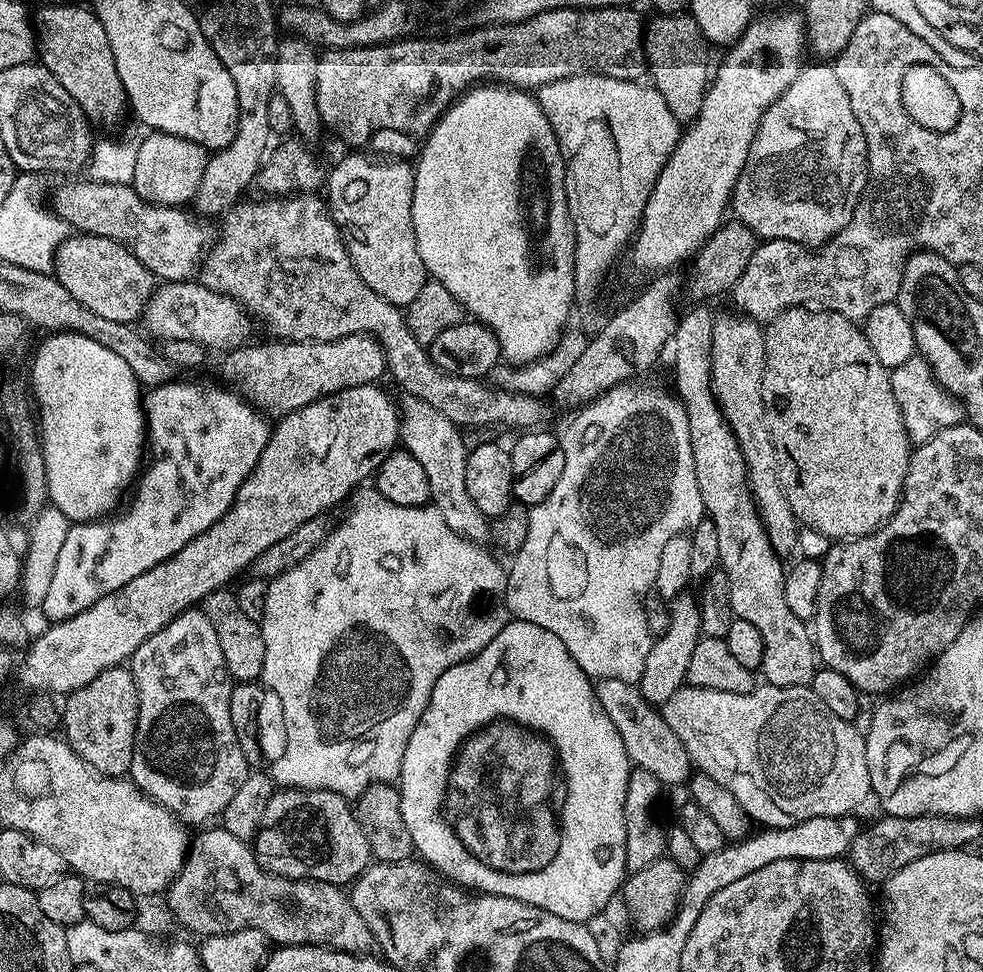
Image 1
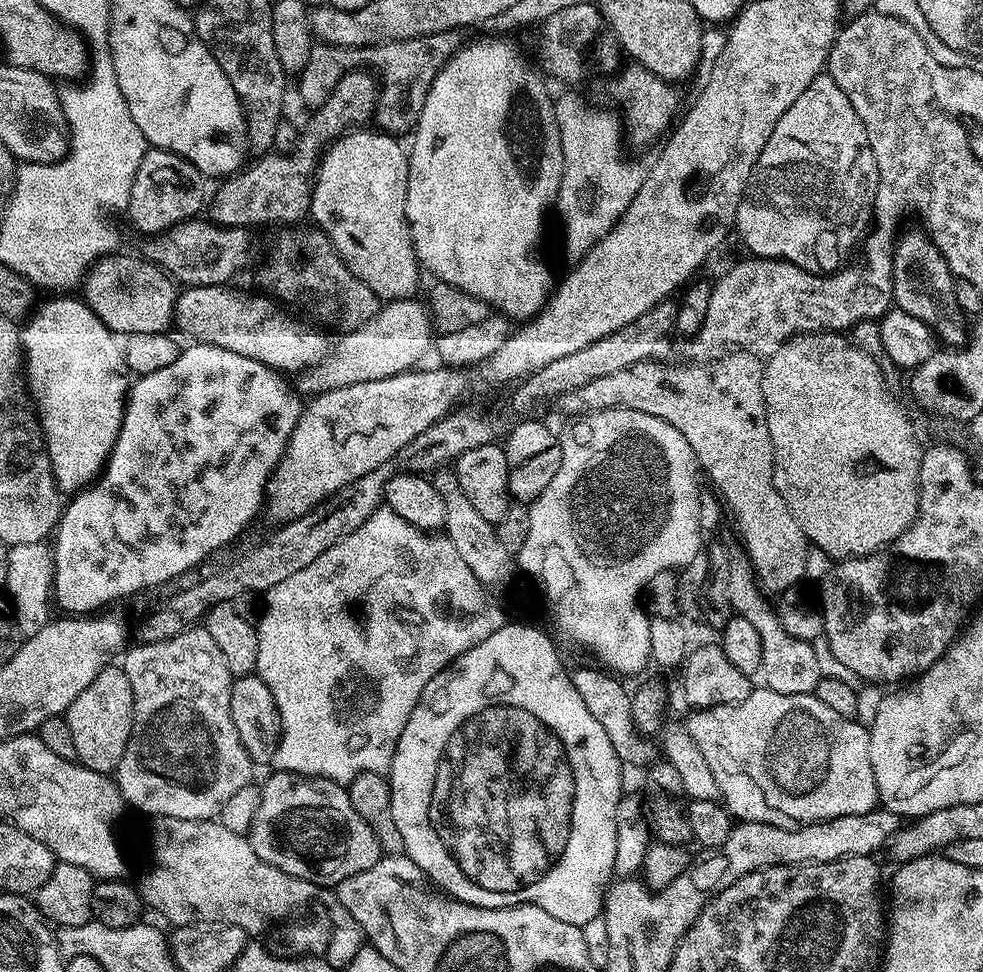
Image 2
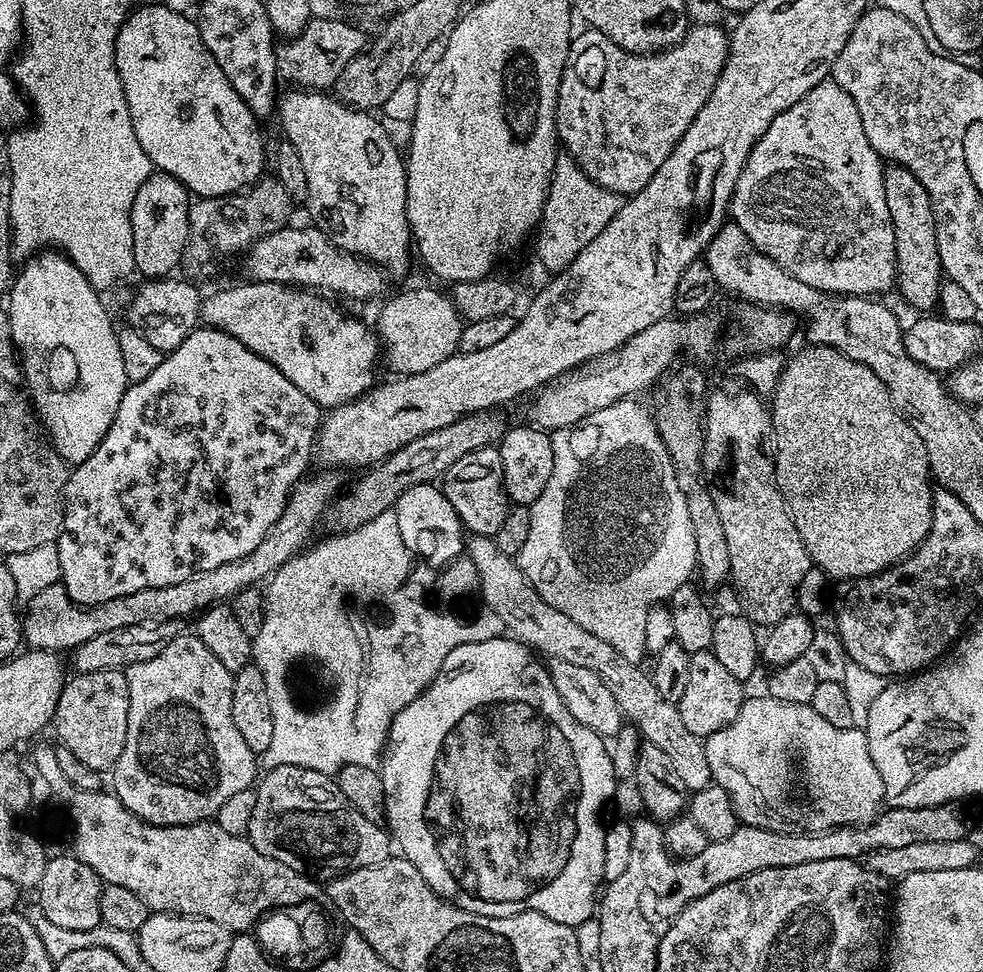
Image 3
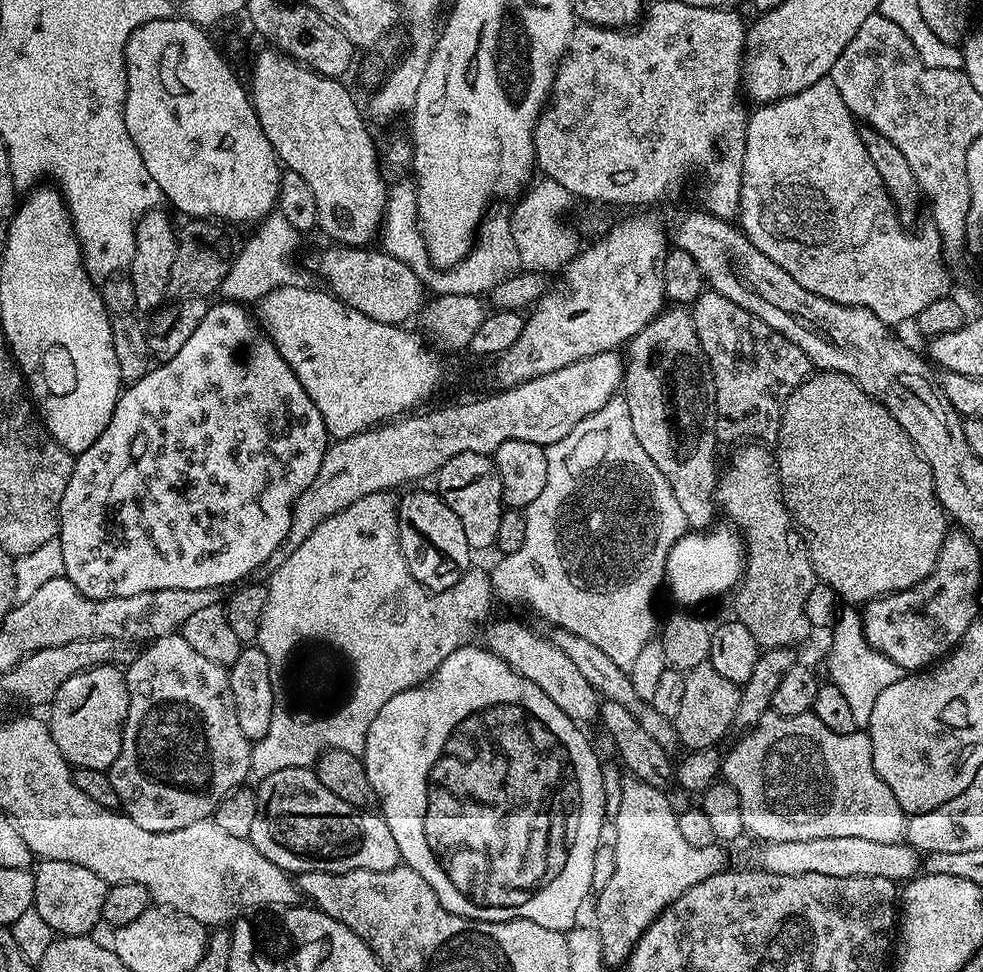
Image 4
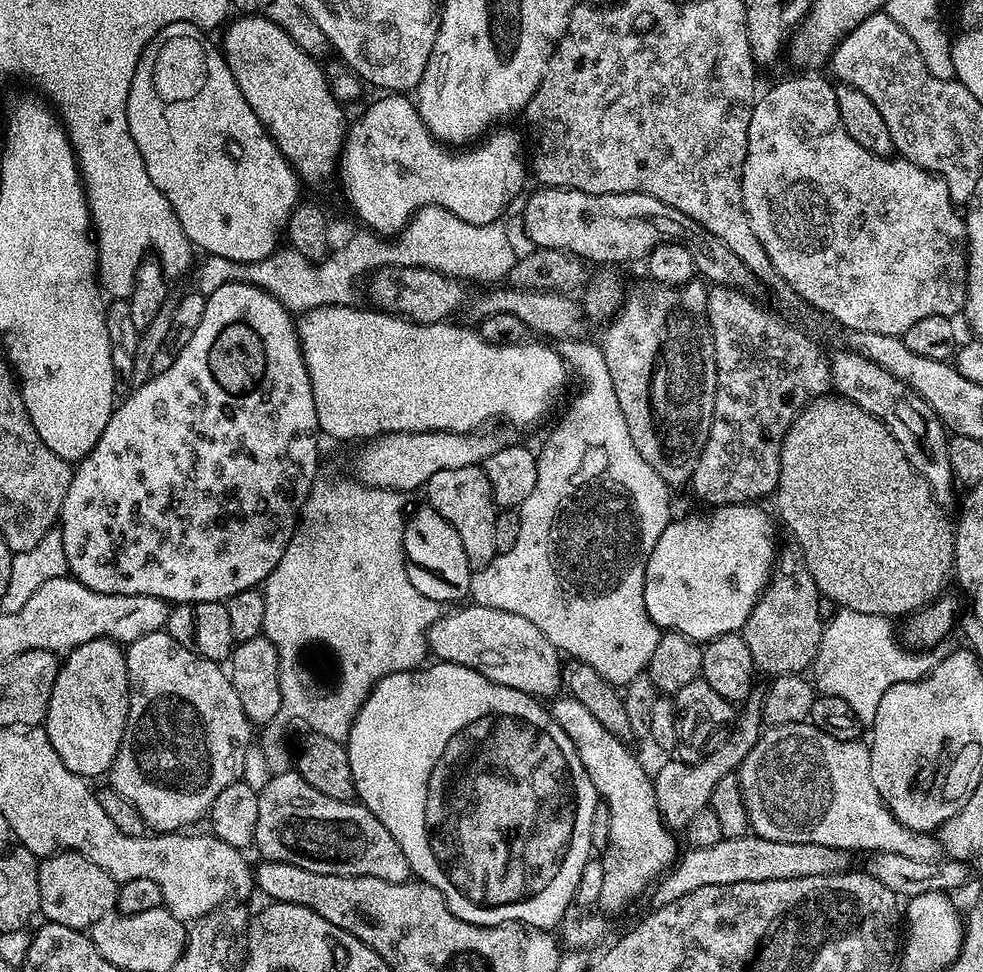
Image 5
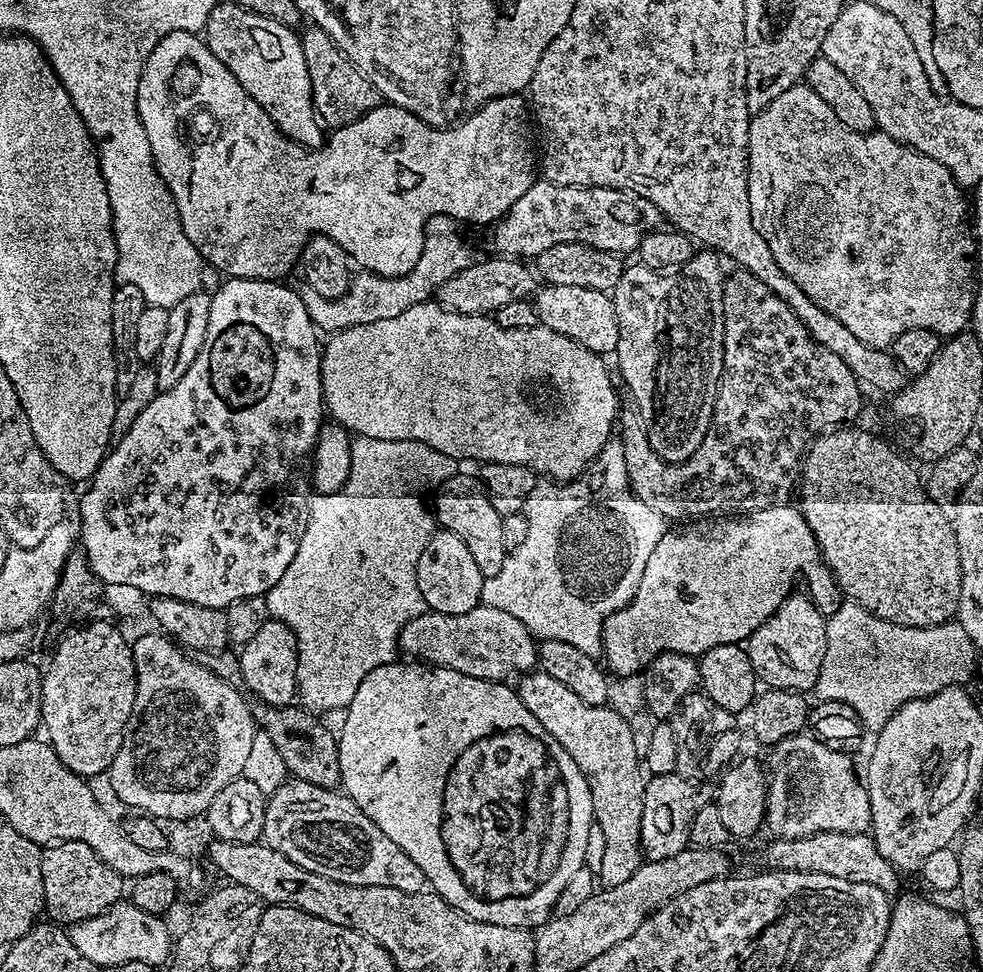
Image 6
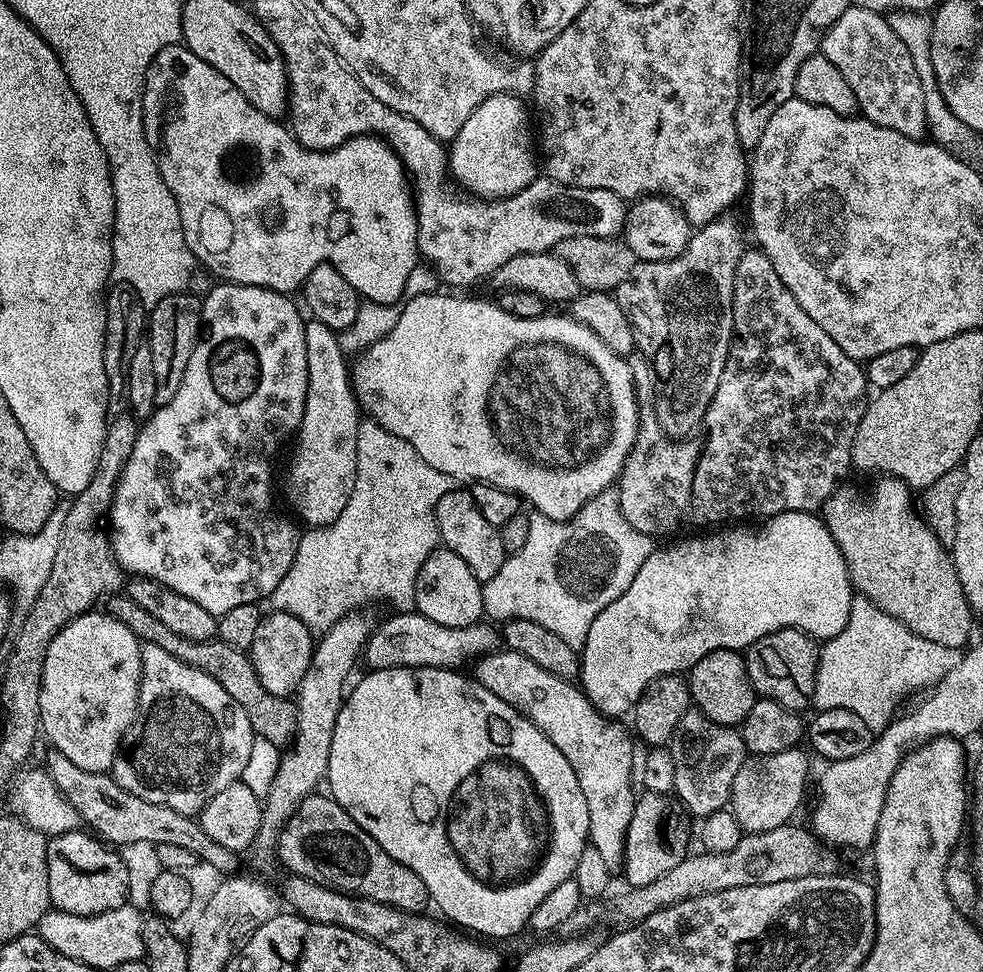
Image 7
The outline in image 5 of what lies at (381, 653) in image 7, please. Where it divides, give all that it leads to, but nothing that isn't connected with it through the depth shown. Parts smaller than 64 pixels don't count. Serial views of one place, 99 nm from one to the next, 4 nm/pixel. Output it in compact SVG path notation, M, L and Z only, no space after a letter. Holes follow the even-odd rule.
M469 603L467 607L441 615L428 627L428 650L437 661L473 668L487 680L537 698L552 698L561 691L561 653L534 622L490 606Z

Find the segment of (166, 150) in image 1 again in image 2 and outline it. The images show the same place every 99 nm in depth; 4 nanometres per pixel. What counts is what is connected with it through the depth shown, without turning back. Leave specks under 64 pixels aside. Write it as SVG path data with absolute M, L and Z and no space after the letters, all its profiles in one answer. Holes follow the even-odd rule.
M149 147L144 153L142 162L138 162L138 174L134 174L134 182L130 186L130 198L126 215L132 219L132 224L140 232L145 232L145 237L159 236L168 228L181 224L184 220L190 220L201 215L206 208L206 192L204 196L204 184L206 178L186 158L182 158L173 152L167 152L161 148Z

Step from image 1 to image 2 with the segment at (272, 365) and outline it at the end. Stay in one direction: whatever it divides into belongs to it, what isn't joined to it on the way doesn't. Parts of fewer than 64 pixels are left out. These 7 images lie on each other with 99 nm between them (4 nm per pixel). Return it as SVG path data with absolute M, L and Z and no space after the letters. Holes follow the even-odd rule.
M420 298L387 301L374 318L341 336L344 337L337 342L336 352L329 351L322 362L299 377L301 393L319 394L342 386L354 386L358 382L378 382L382 378L411 372L419 365L416 363L434 348L432 314L427 303Z

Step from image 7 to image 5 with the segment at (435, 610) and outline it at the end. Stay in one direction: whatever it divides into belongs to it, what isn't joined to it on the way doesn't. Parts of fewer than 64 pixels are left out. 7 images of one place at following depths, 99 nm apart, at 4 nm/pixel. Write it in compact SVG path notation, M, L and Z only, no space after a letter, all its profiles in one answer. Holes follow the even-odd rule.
M431 506L423 507L405 519L404 558L408 562L414 590L444 606L447 600L460 600L463 596L465 599L469 595L473 569L468 567L466 550L462 550L462 538L458 538L458 530L454 530L454 526L450 526L450 522L446 522L446 518L442 518L442 514L438 514Z

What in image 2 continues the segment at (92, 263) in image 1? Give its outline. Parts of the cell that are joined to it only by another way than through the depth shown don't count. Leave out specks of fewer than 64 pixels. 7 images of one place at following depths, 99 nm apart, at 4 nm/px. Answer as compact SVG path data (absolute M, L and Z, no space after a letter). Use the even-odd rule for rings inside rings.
M102 256L88 269L83 281L82 299L98 314L101 322L121 337L134 334L158 334L173 327L178 285L163 268L147 258Z

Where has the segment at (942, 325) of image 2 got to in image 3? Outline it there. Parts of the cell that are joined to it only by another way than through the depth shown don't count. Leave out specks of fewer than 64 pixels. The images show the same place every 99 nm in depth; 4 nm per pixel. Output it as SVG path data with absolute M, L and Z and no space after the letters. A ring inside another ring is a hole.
M884 164L884 189L886 190L886 207L890 210L890 222L894 226L896 239L896 282L904 300L912 308L932 310L937 307L936 299L942 283L942 269L938 242L936 241L936 219L926 186L906 170L906 166Z

